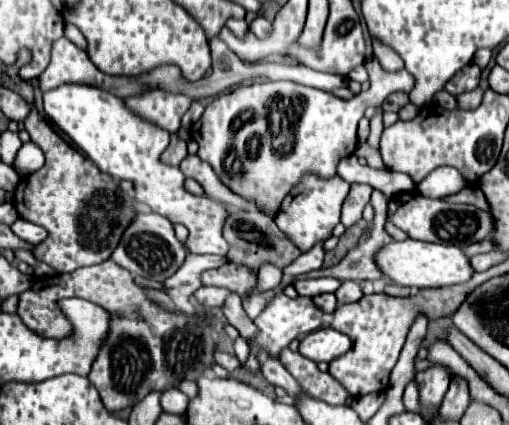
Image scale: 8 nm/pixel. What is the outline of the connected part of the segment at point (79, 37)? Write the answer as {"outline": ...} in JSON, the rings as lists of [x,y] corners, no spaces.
{"outline":[[[65,23],[65,37],[67,37],[69,41],[73,41],[75,45],[79,45],[81,49],[85,49],[85,47],[87,47],[87,41],[85,41],[83,33],[81,33],[75,25],[71,25],[71,23]]]}

